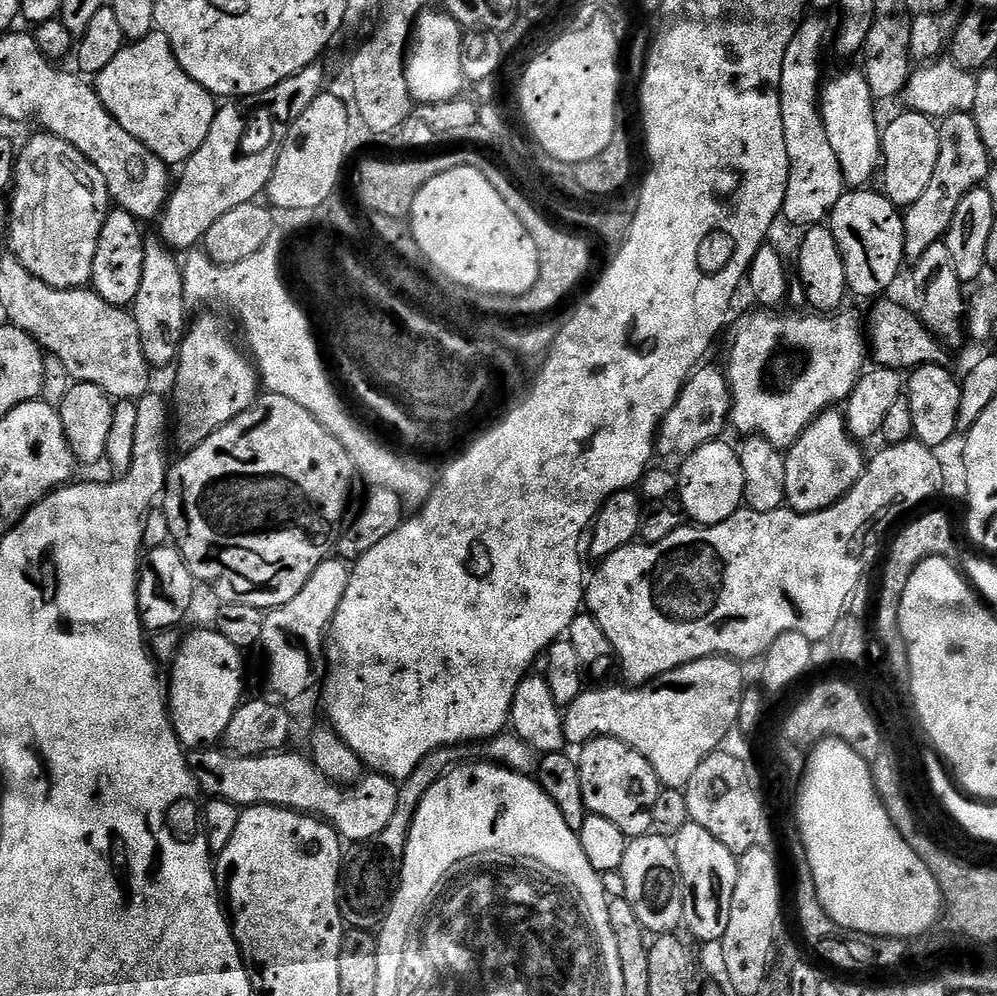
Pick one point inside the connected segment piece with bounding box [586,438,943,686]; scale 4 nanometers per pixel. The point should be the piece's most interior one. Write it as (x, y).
(729, 589)

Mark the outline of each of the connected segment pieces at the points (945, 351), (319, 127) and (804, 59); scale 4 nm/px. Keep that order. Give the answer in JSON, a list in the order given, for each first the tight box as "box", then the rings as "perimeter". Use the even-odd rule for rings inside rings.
[{"box":[866,299,953,370],"perimeter":[[[877,299],[873,303],[876,305],[872,308],[872,317],[869,320],[867,317],[866,320],[866,340],[870,345],[871,359],[876,359],[881,369],[911,370],[924,364],[952,368],[953,353],[928,331],[928,327],[920,321],[919,315],[913,309],[911,312],[910,309],[888,299]]]},{"box":[266,90,350,214],"perimeter":[[[329,90],[321,92],[314,102],[310,102],[310,106],[306,106],[306,110],[302,110],[302,118],[290,126],[290,134],[286,134],[274,174],[266,189],[267,203],[276,210],[285,208],[288,212],[302,214],[333,199],[335,192],[332,191],[340,180],[344,159],[350,156],[348,133],[346,106]]]},{"box":[779,14,846,228],"perimeter":[[[812,14],[801,21],[786,48],[782,80],[779,82],[783,133],[790,157],[790,176],[787,178],[786,198],[781,215],[785,222],[787,220],[794,226],[802,226],[801,228],[821,225],[846,191],[838,156],[830,147],[819,110],[819,94],[822,90],[820,58],[828,32],[828,24],[823,18],[823,15]]]}]

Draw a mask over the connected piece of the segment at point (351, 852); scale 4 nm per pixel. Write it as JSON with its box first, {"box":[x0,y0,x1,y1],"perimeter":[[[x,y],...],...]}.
{"box":[340,834,404,929],"perimeter":[[[382,834],[347,845],[340,861],[340,913],[348,928],[379,929],[400,888],[403,865],[404,856],[384,848]]]}

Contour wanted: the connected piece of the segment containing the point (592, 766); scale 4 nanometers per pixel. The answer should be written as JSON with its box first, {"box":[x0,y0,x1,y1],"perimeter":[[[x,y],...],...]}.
{"box":[579,736,662,838],"perimeter":[[[597,736],[583,745],[579,752],[582,802],[586,802],[589,813],[614,822],[614,826],[629,838],[649,835],[654,802],[662,787],[654,766],[650,766],[638,750],[613,736]]]}

